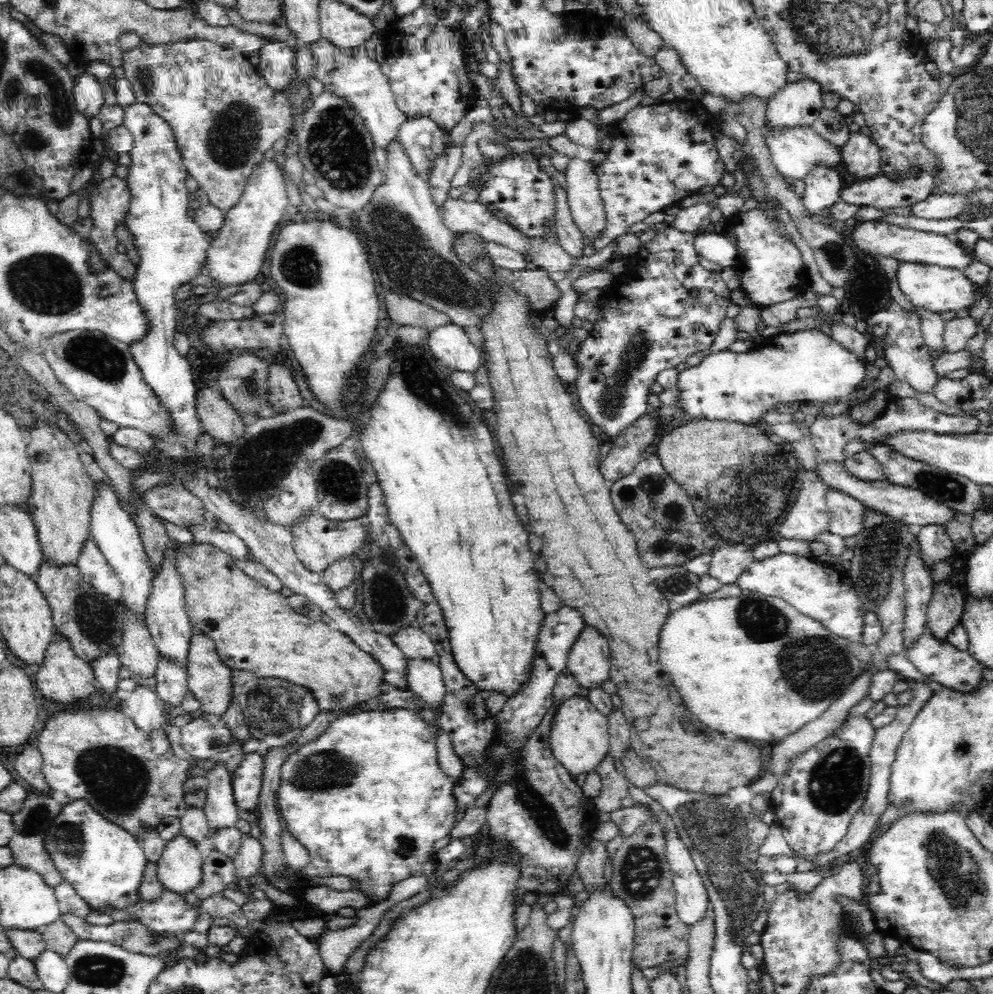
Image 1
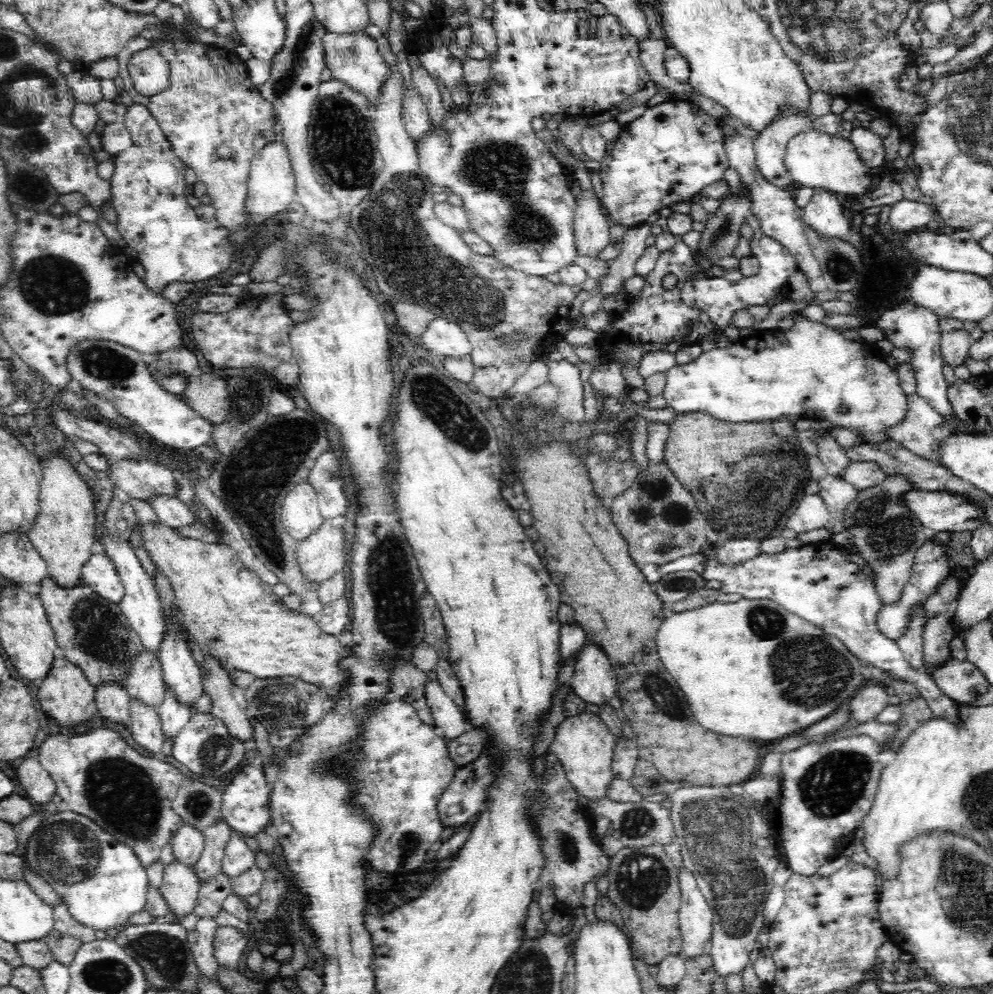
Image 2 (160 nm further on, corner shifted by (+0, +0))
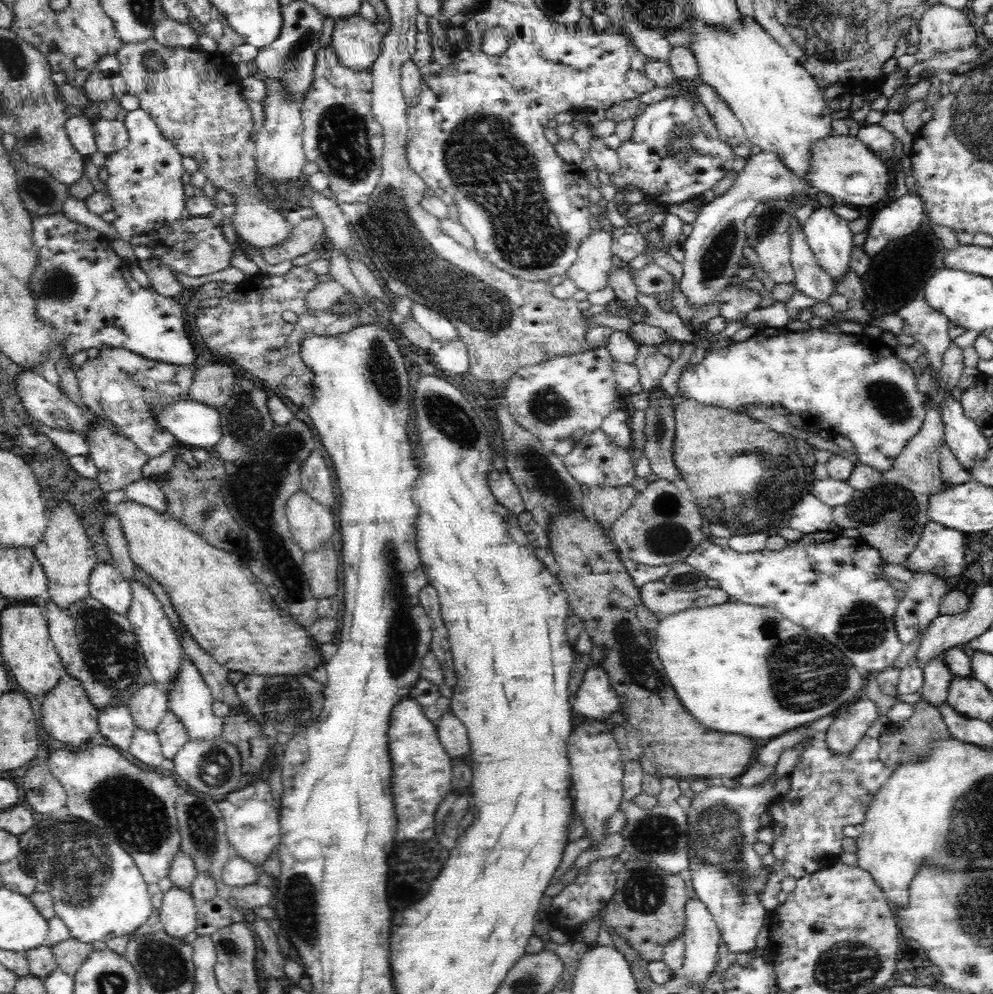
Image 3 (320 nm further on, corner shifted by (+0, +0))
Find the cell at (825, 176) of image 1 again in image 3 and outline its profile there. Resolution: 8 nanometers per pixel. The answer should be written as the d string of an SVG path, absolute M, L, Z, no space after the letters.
M816 204L814 213L804 223L804 235L806 235L807 244L812 249L814 257L816 257L816 264L823 268L828 274L829 278L838 282L840 278L844 278L844 274L848 272L852 251L855 247L853 245L853 231L849 229L850 222L837 216L832 208L826 208Z

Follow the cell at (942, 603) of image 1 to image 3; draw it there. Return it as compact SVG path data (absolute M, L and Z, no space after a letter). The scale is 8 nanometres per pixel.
M942 655L928 662L923 671L923 698L925 698L932 706L947 702L947 691L949 690L953 677L950 669L944 665Z

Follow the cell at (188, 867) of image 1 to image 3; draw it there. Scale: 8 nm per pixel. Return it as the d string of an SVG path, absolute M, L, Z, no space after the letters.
M172 886L163 894L159 912L163 931L168 937L182 941L197 925L196 902L185 887Z

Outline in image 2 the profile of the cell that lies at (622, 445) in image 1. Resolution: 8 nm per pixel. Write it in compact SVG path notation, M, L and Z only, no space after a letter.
M616 457L596 464L590 469L593 492L600 498L616 498L626 492L640 472L634 460L618 463Z

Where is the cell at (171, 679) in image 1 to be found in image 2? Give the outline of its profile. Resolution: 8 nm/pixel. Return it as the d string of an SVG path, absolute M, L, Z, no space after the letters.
M168 687L165 690L165 700L158 706L157 711L165 738L170 738L170 740L174 739L188 725L194 714L192 709L174 697L174 693Z

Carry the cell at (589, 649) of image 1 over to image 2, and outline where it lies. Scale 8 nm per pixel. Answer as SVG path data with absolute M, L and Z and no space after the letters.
M586 642L576 658L571 684L576 696L588 704L600 706L617 694L616 673L600 646Z

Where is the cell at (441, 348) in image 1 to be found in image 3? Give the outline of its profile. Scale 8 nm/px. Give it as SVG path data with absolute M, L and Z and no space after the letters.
M413 302L412 317L434 339L435 347L459 338L458 330L449 320L427 306Z

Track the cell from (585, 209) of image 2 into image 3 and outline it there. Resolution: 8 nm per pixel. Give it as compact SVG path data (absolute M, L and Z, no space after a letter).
M590 230L577 253L577 262L567 272L567 277L584 292L608 288L608 274L612 270L612 235L610 232Z

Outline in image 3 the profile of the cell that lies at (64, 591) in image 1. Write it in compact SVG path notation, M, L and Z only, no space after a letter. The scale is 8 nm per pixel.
M90 596L82 598L80 602L74 602L66 610L56 606L49 598L44 605L48 613L49 637L55 644L56 651L65 667L65 672L82 683L86 695L90 698L90 703L98 710L104 708L104 706L110 706L110 704L129 705L133 700L134 694L143 685L153 680L152 675L148 671L144 654L142 654L143 651L138 646L134 627L126 616L108 610L98 600Z

